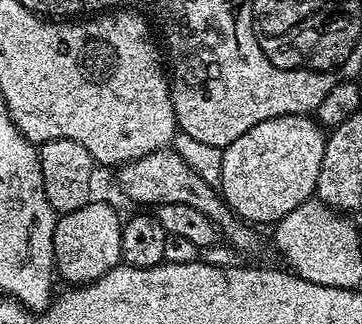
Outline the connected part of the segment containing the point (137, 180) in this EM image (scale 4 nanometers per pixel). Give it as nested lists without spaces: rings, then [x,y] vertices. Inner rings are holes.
[[[165,147],[152,154],[144,154],[144,158],[127,160],[117,169],[117,172],[118,188],[128,199],[135,200],[138,204],[154,204],[153,206],[163,204],[192,206],[192,210],[200,210],[200,214],[204,214],[210,219],[217,235],[226,244],[234,247],[236,251],[250,254],[257,246],[258,236],[254,233],[257,231],[241,216],[235,216],[230,207],[226,205],[225,200],[222,199],[219,189],[204,182],[195,170],[185,164],[184,158],[175,150]]]

